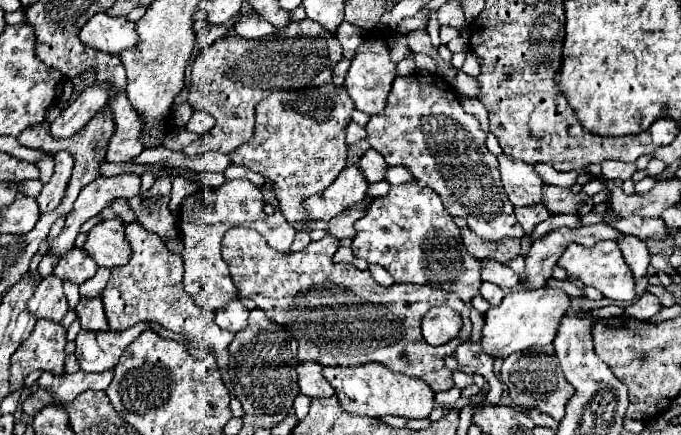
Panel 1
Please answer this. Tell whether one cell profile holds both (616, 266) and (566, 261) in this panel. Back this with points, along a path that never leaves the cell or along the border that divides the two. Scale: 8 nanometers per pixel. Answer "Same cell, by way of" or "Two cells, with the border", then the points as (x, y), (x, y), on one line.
Same cell, by way of (612, 263)

